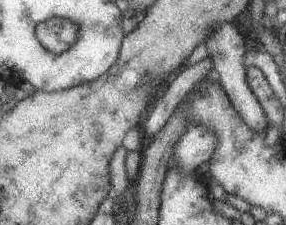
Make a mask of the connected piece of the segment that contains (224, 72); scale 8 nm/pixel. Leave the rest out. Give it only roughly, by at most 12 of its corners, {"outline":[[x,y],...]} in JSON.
{"outline":[[237,23],[207,39],[215,80],[251,130],[267,133],[265,111],[247,84],[247,43]]}

